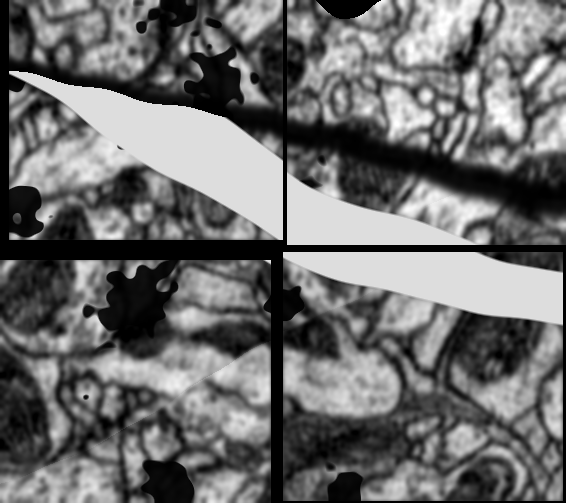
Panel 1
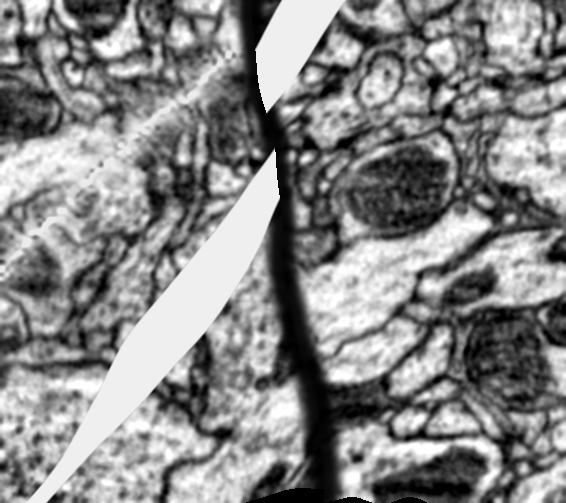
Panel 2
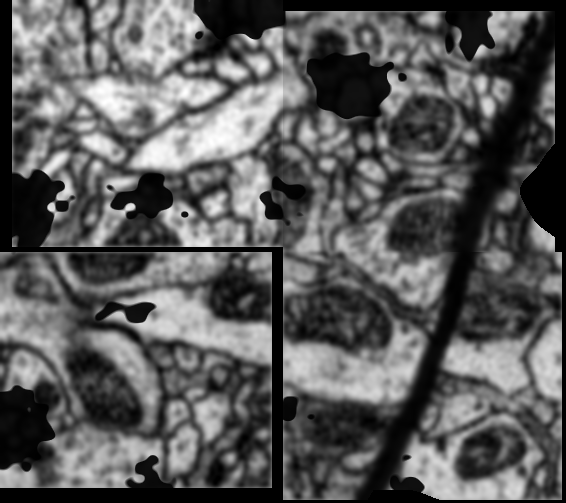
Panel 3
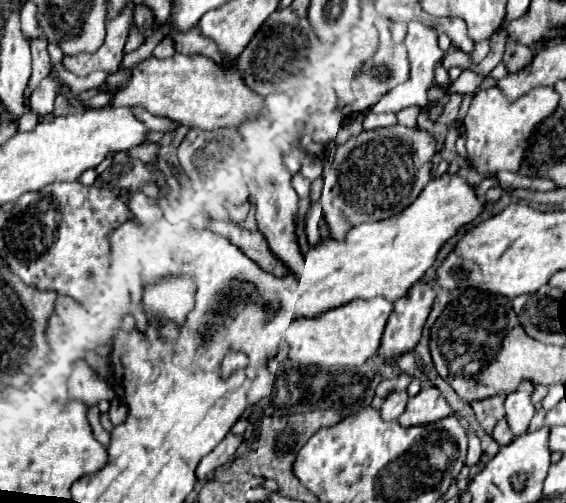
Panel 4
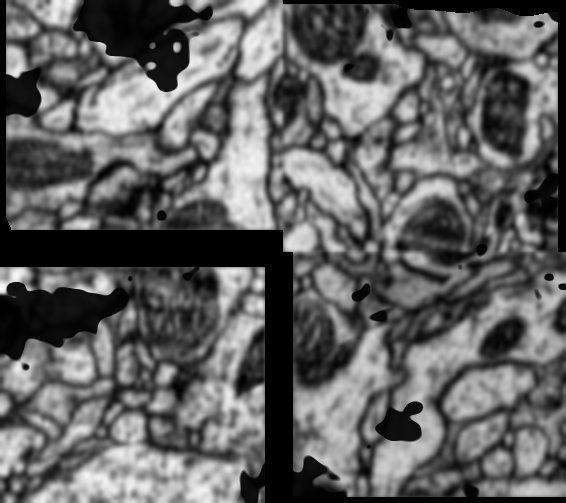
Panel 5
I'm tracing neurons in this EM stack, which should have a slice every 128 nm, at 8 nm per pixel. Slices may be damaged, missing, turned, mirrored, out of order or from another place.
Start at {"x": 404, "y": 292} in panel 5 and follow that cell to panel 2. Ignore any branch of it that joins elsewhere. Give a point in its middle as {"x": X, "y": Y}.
{"x": 309, "y": 248}

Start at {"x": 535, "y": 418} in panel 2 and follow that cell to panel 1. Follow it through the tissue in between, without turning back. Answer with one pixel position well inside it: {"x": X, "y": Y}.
{"x": 530, "y": 429}

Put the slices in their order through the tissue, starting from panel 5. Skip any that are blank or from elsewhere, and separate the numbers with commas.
5, 2, 4, 1, 3

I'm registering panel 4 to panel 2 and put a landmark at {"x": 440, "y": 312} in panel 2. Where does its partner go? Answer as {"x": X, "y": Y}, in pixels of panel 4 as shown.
{"x": 418, "y": 296}

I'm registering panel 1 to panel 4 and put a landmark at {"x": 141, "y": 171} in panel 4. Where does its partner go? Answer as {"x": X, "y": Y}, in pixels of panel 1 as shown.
{"x": 152, "y": 185}

